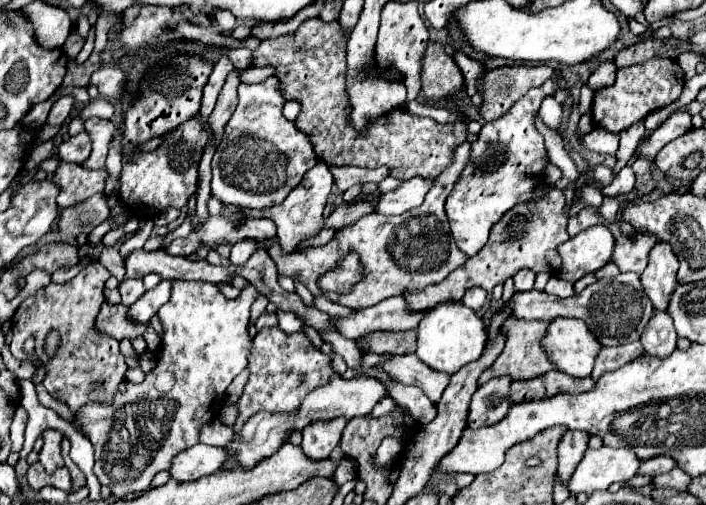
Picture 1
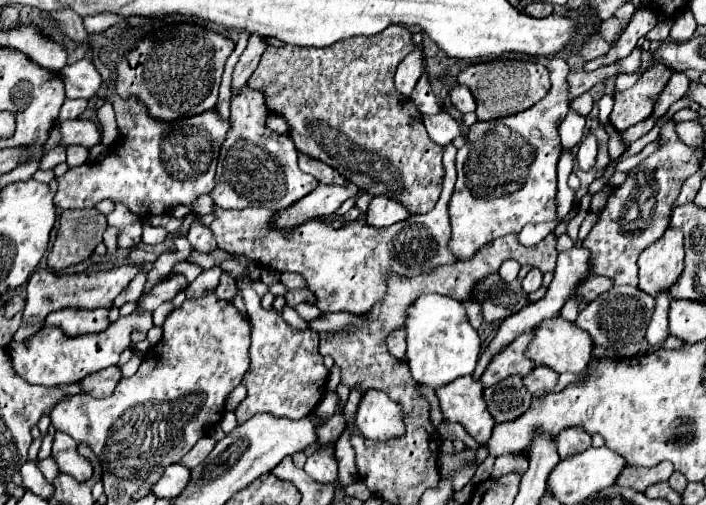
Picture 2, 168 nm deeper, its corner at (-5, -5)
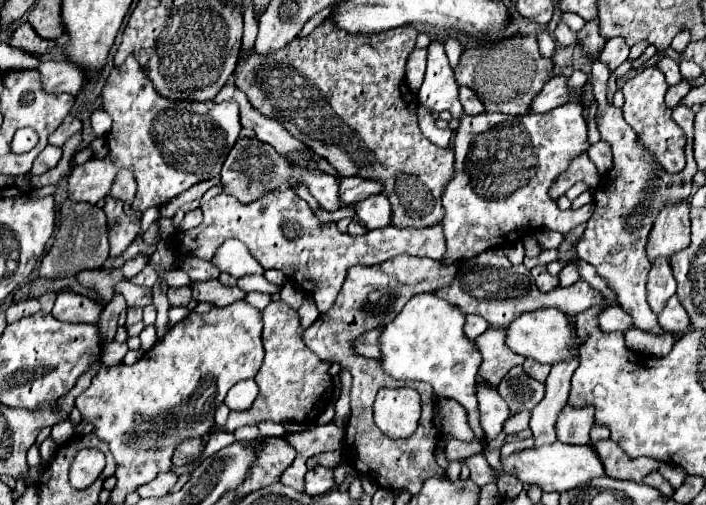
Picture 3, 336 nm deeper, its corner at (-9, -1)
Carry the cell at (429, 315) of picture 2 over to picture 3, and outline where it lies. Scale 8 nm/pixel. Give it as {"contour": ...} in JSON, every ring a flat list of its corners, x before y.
{"contour":[[435,294,413,296,393,318,393,322,381,330,381,366,385,374,397,380,429,382,437,396,457,400,467,412,467,422,475,434,475,440,485,442,485,430,479,424,477,408,477,370,481,364,481,354,463,334,463,324,465,316,447,300,437,298]]}

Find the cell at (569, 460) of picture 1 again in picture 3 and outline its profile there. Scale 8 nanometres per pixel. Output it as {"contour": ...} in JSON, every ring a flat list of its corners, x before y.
{"contour":[[565,406,557,418,557,440,565,444,589,444,589,430,595,422,595,408]]}

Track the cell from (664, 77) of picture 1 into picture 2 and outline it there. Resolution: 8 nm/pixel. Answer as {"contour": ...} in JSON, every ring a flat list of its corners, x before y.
{"contour":[[659,64,651,70,647,70,633,88,625,92,615,94,615,106,609,116,611,124,621,132,637,122,643,122,645,118,651,116,651,110,667,86,673,70]]}

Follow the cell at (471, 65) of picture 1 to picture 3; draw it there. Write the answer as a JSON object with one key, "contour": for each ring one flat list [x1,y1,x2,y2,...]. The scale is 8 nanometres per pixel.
{"contour":[[465,86,459,88,459,100,461,100,463,110,465,110,467,114,481,114,481,112,485,112,485,106,483,106,481,100,475,96,475,92]]}

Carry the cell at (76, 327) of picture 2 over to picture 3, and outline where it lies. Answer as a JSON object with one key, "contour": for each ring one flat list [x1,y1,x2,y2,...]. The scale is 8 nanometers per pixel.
{"contour":[[71,290,59,292,55,306,51,310,51,316,55,316,61,322,85,322,85,324,97,324,101,316,101,304,73,294]]}

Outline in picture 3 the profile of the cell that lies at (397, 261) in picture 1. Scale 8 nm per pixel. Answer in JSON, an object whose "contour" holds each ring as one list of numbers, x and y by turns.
{"contour":[[279,186,247,206,239,204,239,200,229,194,219,194,205,202,201,210,203,222,193,230,177,232,169,242,173,250,191,258,213,260,217,248,225,240,237,238,249,248,249,252,261,262,263,268,281,270,305,292,309,292,315,298,319,312,327,312,333,306,345,280,345,272,353,264,375,266,399,254,441,260,441,256,445,254,445,236,441,224,425,230,399,230,395,226,385,226,381,230,371,230,363,236,343,234,335,224,325,224,319,228,319,220,311,212,309,204,301,200,289,186]]}

